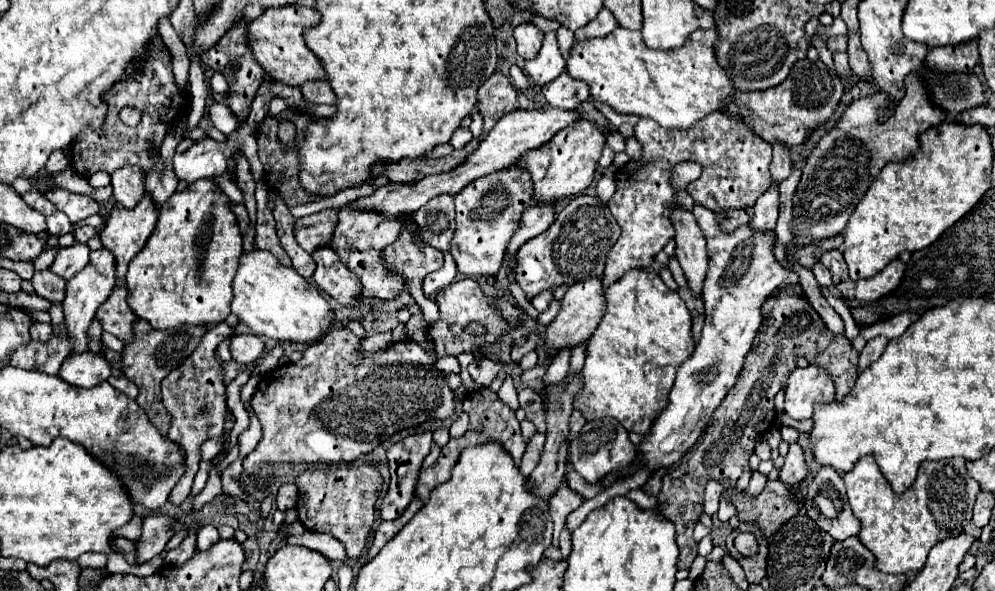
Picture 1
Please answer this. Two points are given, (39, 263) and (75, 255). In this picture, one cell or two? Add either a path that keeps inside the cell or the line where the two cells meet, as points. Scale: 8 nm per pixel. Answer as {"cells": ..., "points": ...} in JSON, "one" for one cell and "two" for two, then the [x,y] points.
{"cells":"two","points":[[48,270],[48,268],[52,266],[52,262],[54,262],[54,260],[56,259],[56,254],[58,253],[59,247]]}

